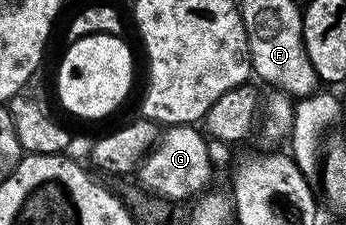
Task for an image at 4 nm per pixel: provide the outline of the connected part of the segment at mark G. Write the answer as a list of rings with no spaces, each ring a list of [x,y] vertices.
[[[168,126],[160,134],[159,142],[143,156],[137,168],[137,176],[139,175],[140,181],[148,187],[144,188],[163,201],[183,199],[187,191],[202,192],[208,186],[206,183],[211,179],[211,155],[207,152],[206,141],[208,142],[204,132],[198,126]]]

